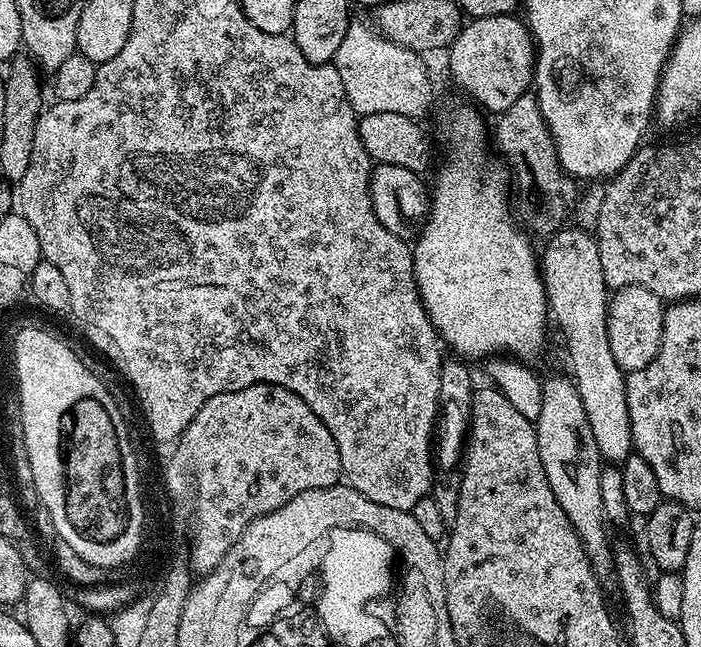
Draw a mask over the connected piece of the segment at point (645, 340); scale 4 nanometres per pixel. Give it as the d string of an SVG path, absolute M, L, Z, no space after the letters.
M635 284L617 288L608 301L608 341L614 362L624 373L642 370L660 350L665 301L650 290Z

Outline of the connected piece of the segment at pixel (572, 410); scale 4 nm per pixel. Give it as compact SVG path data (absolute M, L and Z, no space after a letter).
M567 375L552 376L542 384L542 410L534 421L536 441L538 442L538 458L542 458L542 470L546 470L546 482L550 490L554 490L554 498L558 498L558 506L566 510L566 518L570 518L570 526L578 534L584 544L586 538L610 538L602 510L602 490L598 487L598 478L602 461L598 444L594 442L594 434L590 431L590 422L586 422L586 410L582 410L582 398L578 398L578 390Z

